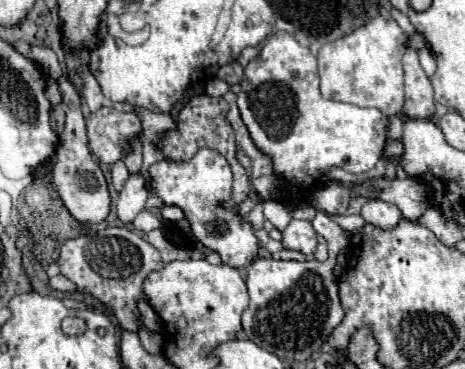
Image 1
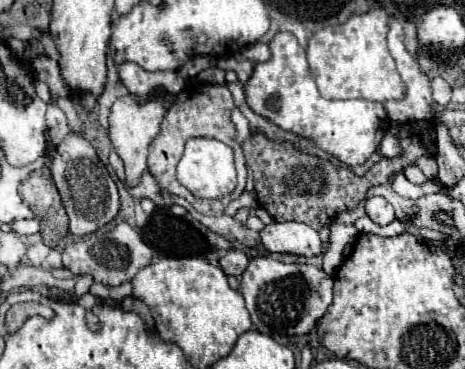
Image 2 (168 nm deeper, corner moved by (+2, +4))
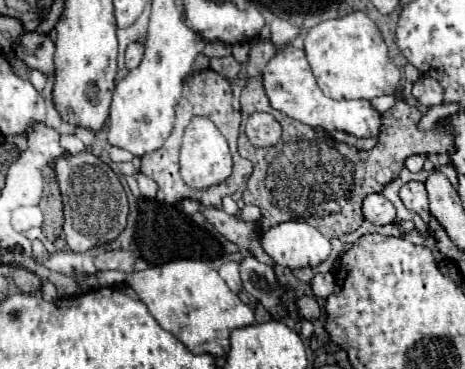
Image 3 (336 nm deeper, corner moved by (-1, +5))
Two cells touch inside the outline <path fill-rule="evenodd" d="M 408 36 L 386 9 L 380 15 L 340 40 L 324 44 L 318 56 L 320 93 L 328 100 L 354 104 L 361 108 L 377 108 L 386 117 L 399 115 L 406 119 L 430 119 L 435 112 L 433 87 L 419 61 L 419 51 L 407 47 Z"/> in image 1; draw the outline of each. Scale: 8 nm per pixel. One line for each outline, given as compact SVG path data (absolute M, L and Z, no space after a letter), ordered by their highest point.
M386 9L380 15L340 40L324 44L318 56L320 93L328 100L354 104L361 108L377 108L386 117L399 115L405 103L402 57L408 36Z
M407 47L402 57L405 103L402 118L430 119L435 112L433 87L429 75L425 74L419 61L419 51Z

